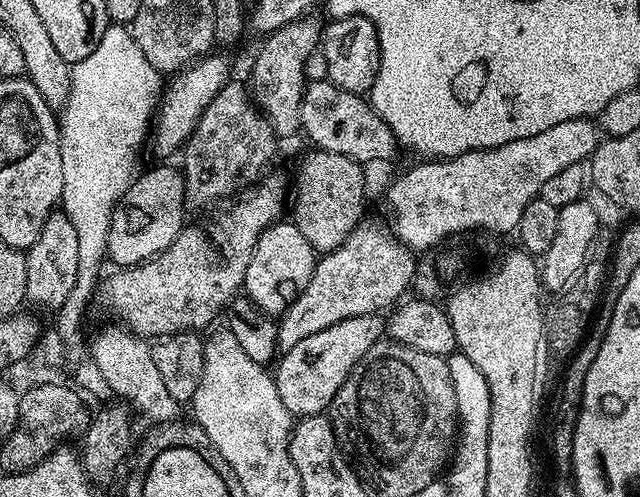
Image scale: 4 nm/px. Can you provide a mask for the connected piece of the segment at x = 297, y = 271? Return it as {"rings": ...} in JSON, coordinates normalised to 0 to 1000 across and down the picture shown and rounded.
{"rings":[[[434,447],[411,463],[402,499],[392,511],[380,581],[389,610],[403,628],[428,640],[438,638],[439,630],[452,622],[455,608],[467,600],[473,575],[486,567],[486,551],[498,521],[497,509],[489,505],[486,487],[480,487],[473,471],[467,471],[463,449],[445,449]]]}

